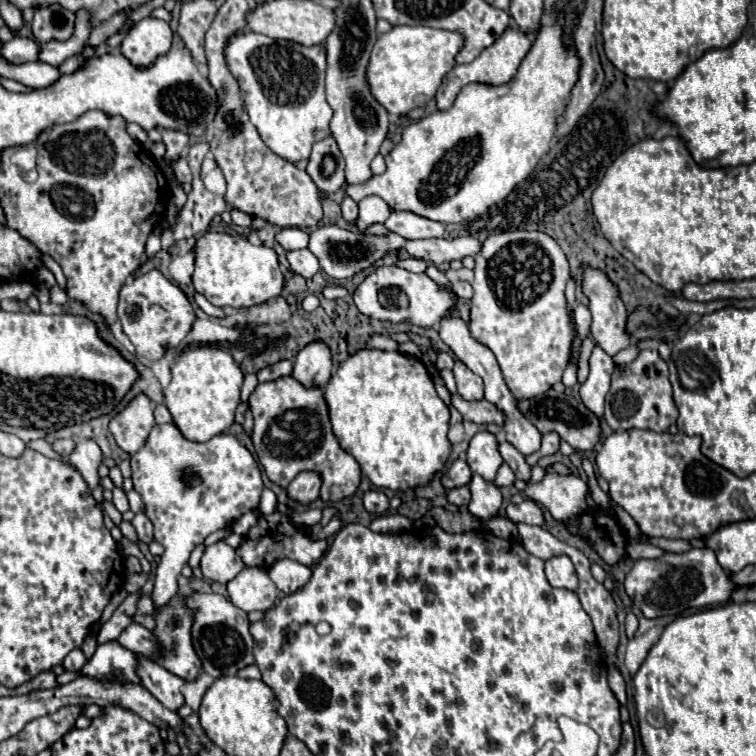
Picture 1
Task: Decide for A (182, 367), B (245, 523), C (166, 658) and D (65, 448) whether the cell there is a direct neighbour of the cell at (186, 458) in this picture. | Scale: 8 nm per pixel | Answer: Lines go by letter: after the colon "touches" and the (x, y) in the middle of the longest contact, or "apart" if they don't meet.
A: touches (194, 440)
B: touches (243, 514)
C: touches (167, 603)
D: apart

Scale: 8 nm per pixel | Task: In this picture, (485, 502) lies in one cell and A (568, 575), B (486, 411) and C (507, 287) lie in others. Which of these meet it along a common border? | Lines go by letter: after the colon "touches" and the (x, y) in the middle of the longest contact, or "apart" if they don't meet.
A: apart
B: apart
C: apart

